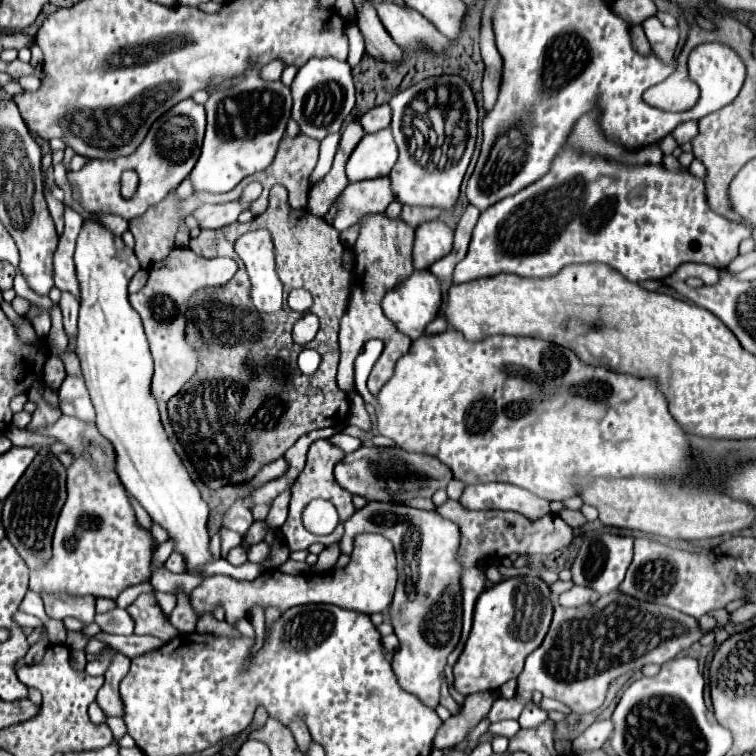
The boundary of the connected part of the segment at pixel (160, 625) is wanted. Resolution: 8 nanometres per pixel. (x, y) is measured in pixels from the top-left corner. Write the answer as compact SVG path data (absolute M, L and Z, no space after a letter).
M140 594L128 606L128 612L136 622L134 634L150 634L160 638L162 642L168 642L178 634L178 630L168 622L162 608L158 606L154 594Z

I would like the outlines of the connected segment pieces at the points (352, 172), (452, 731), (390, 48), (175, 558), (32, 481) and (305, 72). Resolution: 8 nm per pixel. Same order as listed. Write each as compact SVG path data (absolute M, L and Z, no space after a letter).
M390 128L378 130L374 134L366 134L358 142L346 164L346 176L350 182L388 176L392 166L396 164L396 158L398 158L398 150Z
M492 692L484 694L472 694L464 700L462 710L456 716L450 716L446 722L442 722L440 730L434 736L434 748L448 748L448 746L460 746L473 728L490 712L490 706L494 702Z
M364 2L358 10L358 26L364 34L366 52L376 58L390 64L400 64L404 60L404 52L400 46L394 44L394 40L388 36L386 28L380 24L380 18L372 4Z
M172 552L172 554L170 554L170 558L166 560L166 566L168 566L168 570L170 570L170 572L184 572L184 570L186 570L186 560L184 560L184 556L182 556L182 554Z
M40 446L36 458L24 472L24 482L18 482L14 486L12 498L6 498L2 514L2 526L6 530L6 538L18 550L20 558L28 564L30 570L42 568L52 556L52 534L64 502L66 502L66 468L50 452L48 446Z
M310 58L296 74L292 82L292 118L298 122L300 132L324 140L332 132L340 132L344 118L354 108L354 84L352 72L346 62L338 62L332 58Z

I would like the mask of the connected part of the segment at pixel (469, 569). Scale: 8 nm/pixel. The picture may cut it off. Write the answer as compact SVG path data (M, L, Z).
M446 500L442 506L436 506L436 512L444 518L454 520L460 526L462 532L462 546L460 546L460 562L464 568L462 574L462 598L464 598L464 630L462 630L462 642L466 640L472 624L472 610L476 604L476 598L486 588L486 575L476 565L478 558L482 556L508 556L510 552L520 554L552 554L564 546L568 546L574 538L572 528L558 516L558 514L546 514L536 522L530 522L528 518L520 516L518 512L504 512L504 510L476 510L470 512L462 508L454 500Z

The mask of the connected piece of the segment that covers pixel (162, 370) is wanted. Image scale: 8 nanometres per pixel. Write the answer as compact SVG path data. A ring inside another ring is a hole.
M174 248L164 260L152 264L148 272L146 286L130 294L132 308L142 316L144 330L150 342L150 352L154 358L154 376L152 376L152 396L156 400L170 400L180 392L182 384L188 382L188 376L196 372L196 352L192 352L192 346L188 346L184 338L184 314L186 312L186 300L196 292L198 288L206 286L222 286L236 274L238 266L232 258L202 258L194 254L190 248Z

